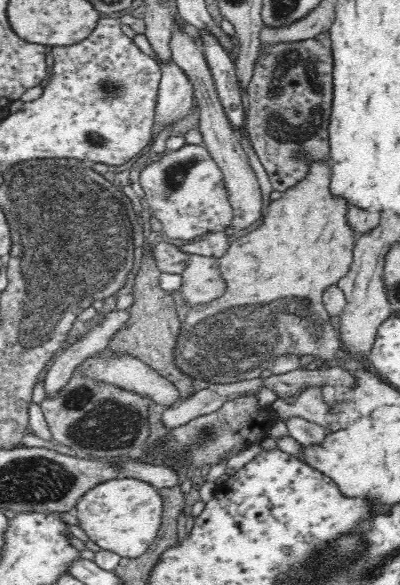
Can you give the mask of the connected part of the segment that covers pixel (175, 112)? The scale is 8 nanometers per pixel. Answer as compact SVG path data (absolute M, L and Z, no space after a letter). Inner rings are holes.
M145 33L136 34L133 41L142 52L155 59L161 69L161 80L157 90L159 98L152 128L152 132L159 133L169 122L180 120L194 111L195 87L193 80L189 79L189 75L181 66L175 64L172 58L163 60L158 57ZM161 122L163 125L159 127Z

